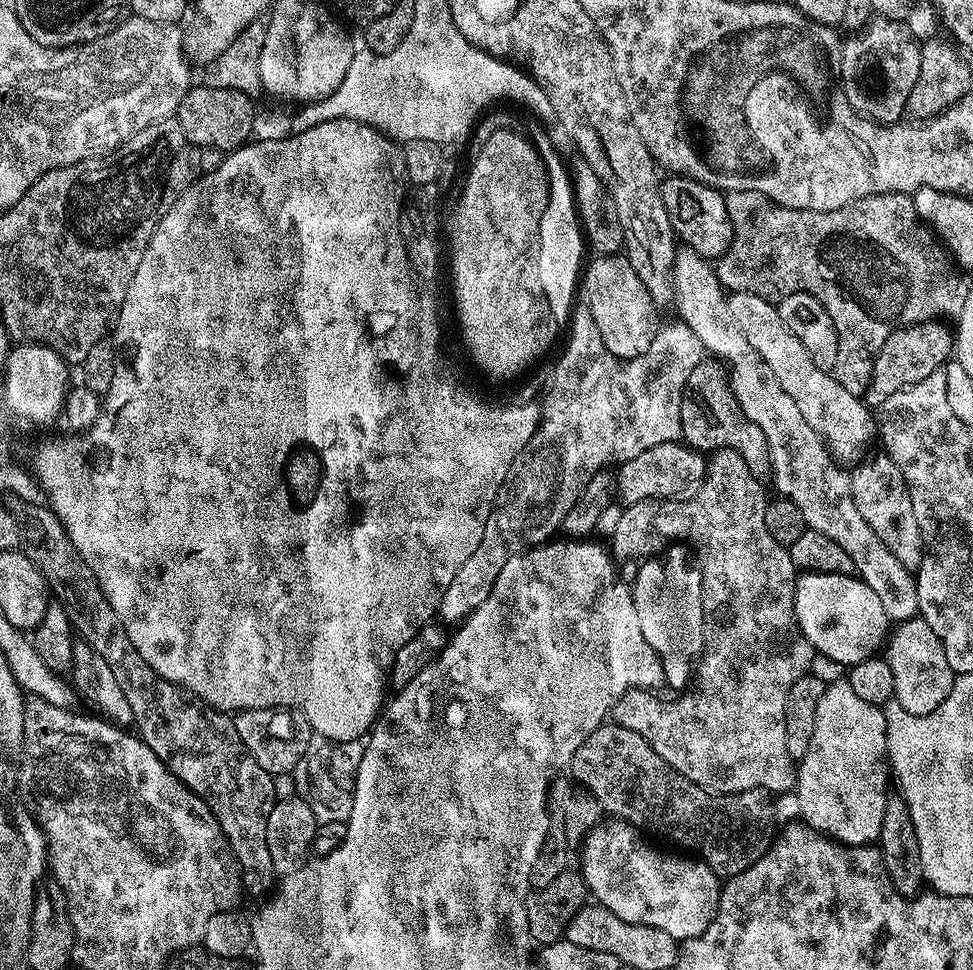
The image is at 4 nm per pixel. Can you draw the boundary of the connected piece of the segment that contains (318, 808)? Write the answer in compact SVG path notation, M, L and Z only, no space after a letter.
M313 735L308 741L306 750L291 776L296 783L296 796L310 806L314 818L320 824L338 824L347 821L356 789L358 766L362 762L365 741L350 742L327 740L325 736Z

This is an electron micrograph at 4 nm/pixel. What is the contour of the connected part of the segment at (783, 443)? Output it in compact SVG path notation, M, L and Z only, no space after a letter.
M683 251L675 253L675 264L672 267L672 286L675 289L674 306L680 310L679 319L688 324L690 330L694 330L694 334L698 334L705 350L726 365L728 384L739 404L739 411L745 419L760 427L766 436L771 460L770 476L772 480L776 479L780 490L779 495L792 500L794 506L798 506L798 510L802 510L802 518L806 518L808 527L826 534L826 538L834 538L834 542L838 542L838 546L842 546L842 550L846 550L846 554L850 554L850 562L854 562L856 567L855 575L864 580L866 586L870 586L870 590L874 590L874 594L878 594L878 599L882 601L882 610L886 610L889 621L901 622L913 619L922 608L916 589L915 575L908 568L902 566L898 562L898 558L894 558L894 554L890 554L890 550L886 550L882 538L878 538L878 534L874 534L874 530L870 530L870 524L866 522L866 518L862 518L862 514L858 514L858 506L854 506L852 497L851 475L829 452L824 444L824 439L815 432L806 419L802 418L802 413L795 406L794 400L780 389L762 358L746 340L746 335L739 328L738 322L731 317L726 289L717 279L713 265L696 252Z

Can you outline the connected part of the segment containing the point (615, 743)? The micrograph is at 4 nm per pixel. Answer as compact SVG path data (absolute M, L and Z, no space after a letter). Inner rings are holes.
M615 722L601 724L598 730L594 730L594 734L590 734L590 738L586 738L586 742L574 754L570 772L576 775L577 782L581 784L579 787L590 794L609 817L622 820L637 830L645 828L646 831L685 848L680 850L695 854L721 878L737 876L754 866L758 858L767 854L778 836L776 805L773 797L763 788L723 794L710 792L690 782L690 778L678 774L674 766L658 758L658 754L654 754L654 746L650 746L650 742L642 738L642 734L634 734L634 730Z

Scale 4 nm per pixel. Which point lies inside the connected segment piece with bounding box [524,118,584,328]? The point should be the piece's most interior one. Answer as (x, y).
(559, 251)

